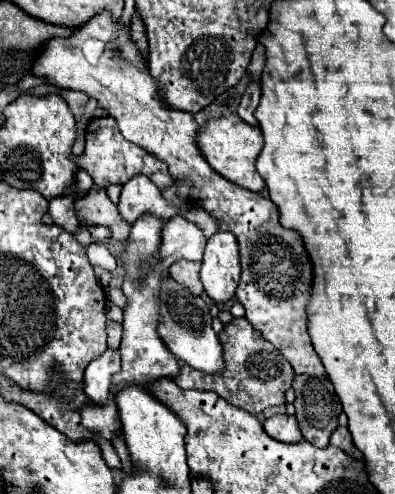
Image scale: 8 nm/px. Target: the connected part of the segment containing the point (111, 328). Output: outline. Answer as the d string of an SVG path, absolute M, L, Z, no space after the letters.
M108 321L106 331L108 331L108 349L116 351L118 345L120 345L120 337L122 337L122 325L114 323L114 321Z

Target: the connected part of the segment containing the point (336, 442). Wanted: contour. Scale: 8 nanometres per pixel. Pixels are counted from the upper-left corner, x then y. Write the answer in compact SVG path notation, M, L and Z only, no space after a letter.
M338 427L338 429L332 433L332 437L330 437L330 445L342 449L346 455L350 455L350 457L354 457L354 459L362 459L362 453L360 453L360 451L354 447L354 443L352 443L352 437L350 437L348 427Z

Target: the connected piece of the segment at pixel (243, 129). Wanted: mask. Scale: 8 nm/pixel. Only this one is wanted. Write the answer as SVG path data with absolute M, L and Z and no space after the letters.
M236 113L224 115L218 119L210 119L206 125L202 125L198 143L200 143L200 151L206 157L206 161L210 163L210 167L214 171L218 171L222 177L226 177L228 181L232 181L244 189L252 189L256 193L264 189L264 179L260 177L260 173L256 171L256 165L254 165L256 157L262 151L260 127L248 125Z

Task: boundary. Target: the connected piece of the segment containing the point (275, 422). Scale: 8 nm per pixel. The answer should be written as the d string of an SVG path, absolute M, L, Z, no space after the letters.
M274 415L274 417L266 419L264 431L276 441L284 441L284 443L302 441L302 433L298 429L296 417L292 417L292 415Z

